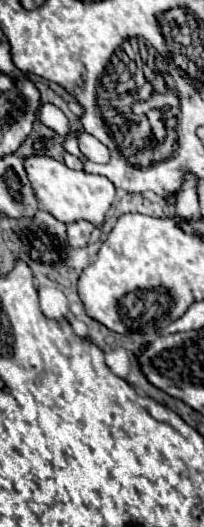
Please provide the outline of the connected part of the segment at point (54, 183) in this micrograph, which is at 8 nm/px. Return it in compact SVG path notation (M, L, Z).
M43 154L25 158L25 170L39 198L41 210L53 214L57 220L65 224L87 220L93 226L101 226L105 222L105 216L115 200L115 186L105 176L87 174L83 170L71 170L63 162L57 162Z

